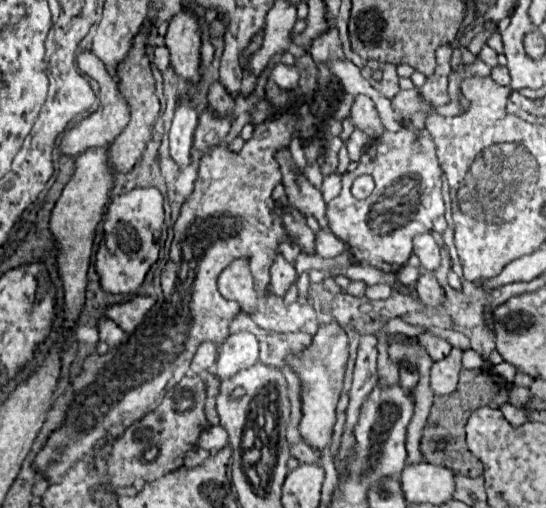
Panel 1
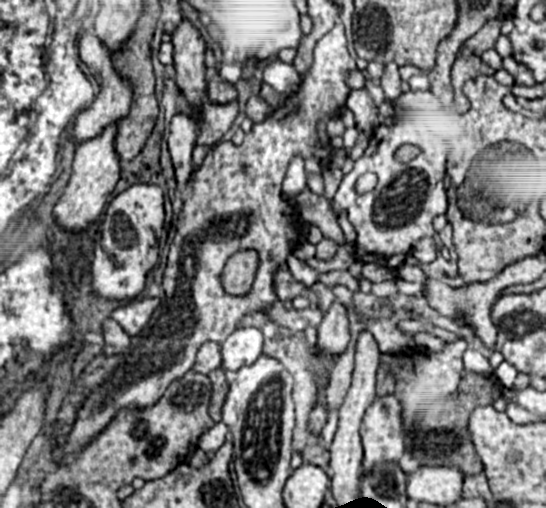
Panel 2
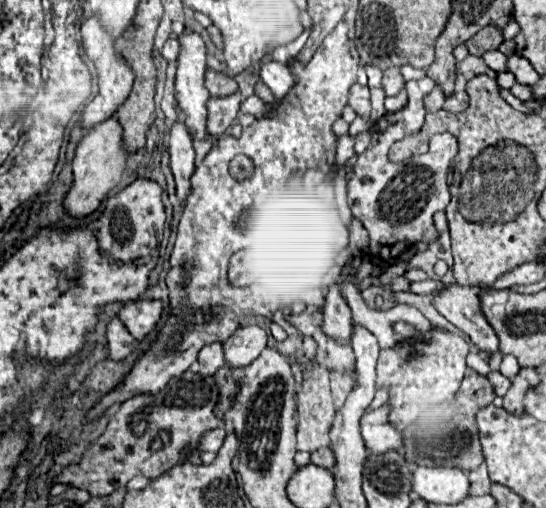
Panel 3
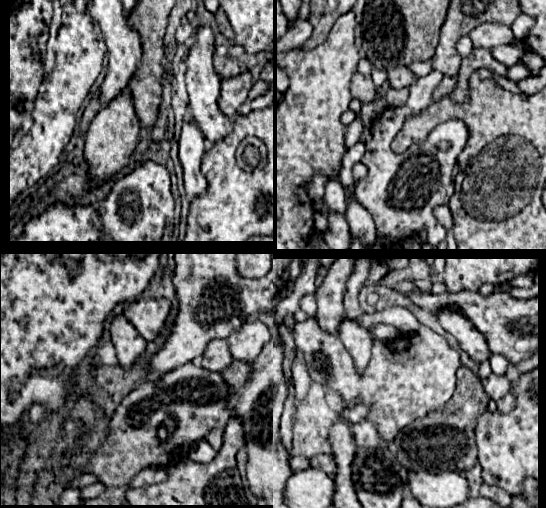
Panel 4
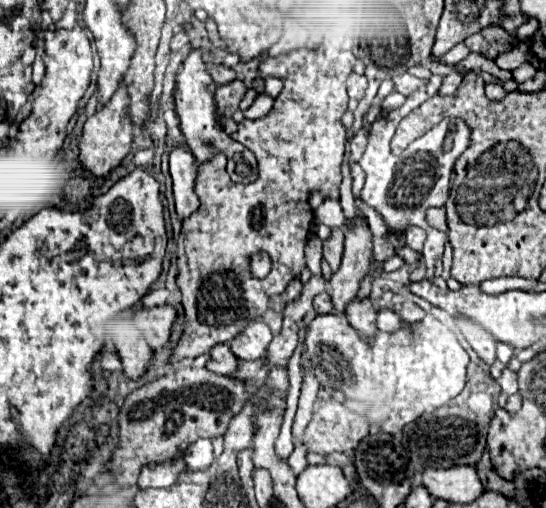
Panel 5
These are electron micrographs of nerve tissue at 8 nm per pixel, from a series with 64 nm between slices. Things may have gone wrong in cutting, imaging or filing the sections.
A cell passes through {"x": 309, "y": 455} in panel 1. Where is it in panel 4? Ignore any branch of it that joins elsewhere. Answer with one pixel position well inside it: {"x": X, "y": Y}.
{"x": 325, "y": 463}

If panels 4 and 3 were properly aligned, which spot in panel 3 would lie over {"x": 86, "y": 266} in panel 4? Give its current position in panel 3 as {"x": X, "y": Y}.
{"x": 85, "y": 269}

